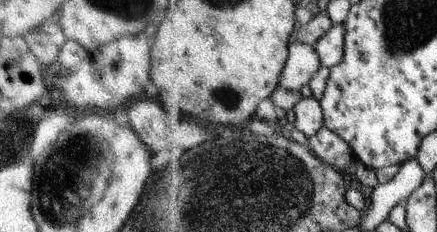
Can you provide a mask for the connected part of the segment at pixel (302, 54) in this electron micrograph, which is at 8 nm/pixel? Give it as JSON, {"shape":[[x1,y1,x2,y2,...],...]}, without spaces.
{"shape":[[299,40,292,43,290,59,281,77,281,87,300,93,306,92,304,87,314,79,322,65,317,46]]}

